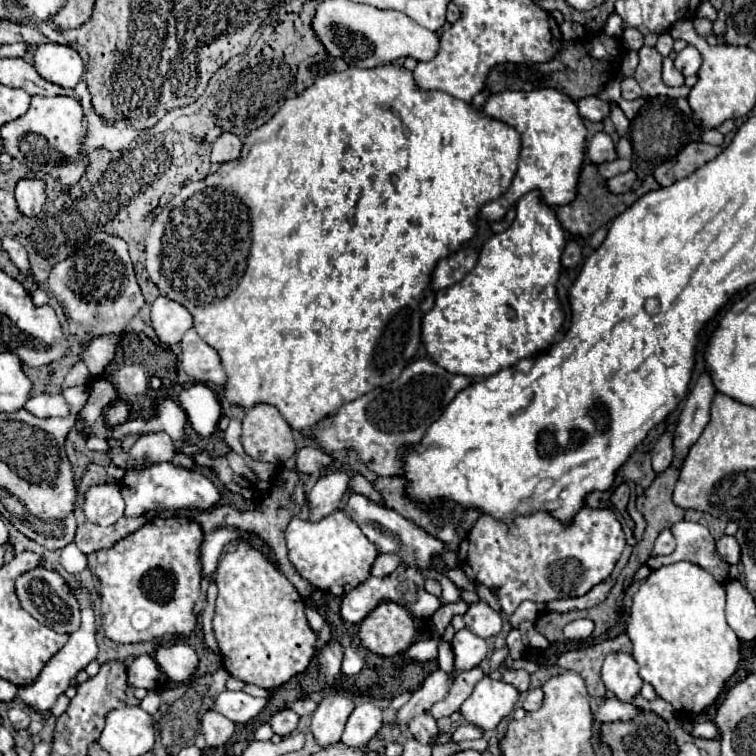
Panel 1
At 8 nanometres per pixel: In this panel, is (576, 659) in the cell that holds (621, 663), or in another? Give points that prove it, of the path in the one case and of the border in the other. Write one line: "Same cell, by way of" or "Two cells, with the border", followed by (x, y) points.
Two cells, with the border (606, 690), (605, 685), (601, 680), (601, 670), (604, 659), (610, 653), (613, 652), (632, 653)

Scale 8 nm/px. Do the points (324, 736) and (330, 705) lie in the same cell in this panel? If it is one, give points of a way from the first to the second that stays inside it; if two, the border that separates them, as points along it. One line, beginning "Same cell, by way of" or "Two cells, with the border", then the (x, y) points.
Same cell, by way of (330, 721)

